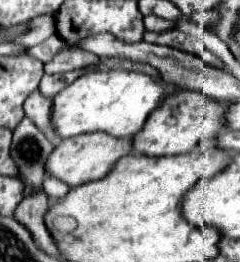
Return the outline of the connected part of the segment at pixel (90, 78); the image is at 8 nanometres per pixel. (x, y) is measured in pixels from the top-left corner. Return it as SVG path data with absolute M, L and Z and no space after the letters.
M109 69L109 71L87 71L75 79L53 99L53 123L61 139L75 137L81 133L107 131L115 137L137 135L147 117L163 105L163 101L181 91L173 83L165 83L161 77L151 77L141 71Z

